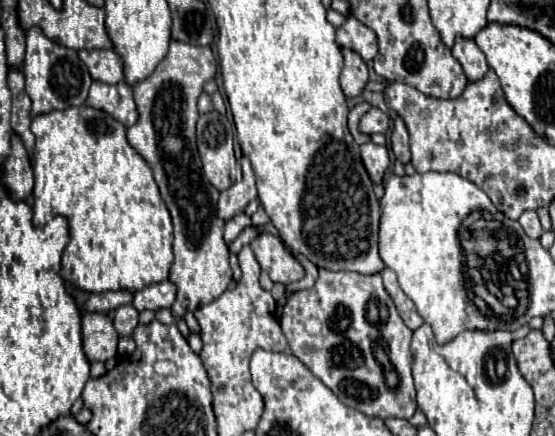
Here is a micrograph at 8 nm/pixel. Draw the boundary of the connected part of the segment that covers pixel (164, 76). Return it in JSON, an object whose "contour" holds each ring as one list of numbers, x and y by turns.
{"contour":[[170,41,170,51,164,61,156,67,156,71,138,81,132,87,134,101,138,105,140,119,136,125,128,129,130,145,146,159,146,163,154,171,154,179,160,187,160,195,172,215,174,221,174,263,170,267,170,281,178,285,178,295,172,305,172,313,182,317,186,311,194,311,200,303,210,303,226,291,228,283,232,281,232,269,228,263,228,247,224,241,224,221,218,219,216,203,218,203,218,189,210,185,210,181,202,175,202,161,196,149,196,121,198,121,198,97,202,95,202,85,212,79,216,73,216,59,212,49,190,45,184,41]]}

